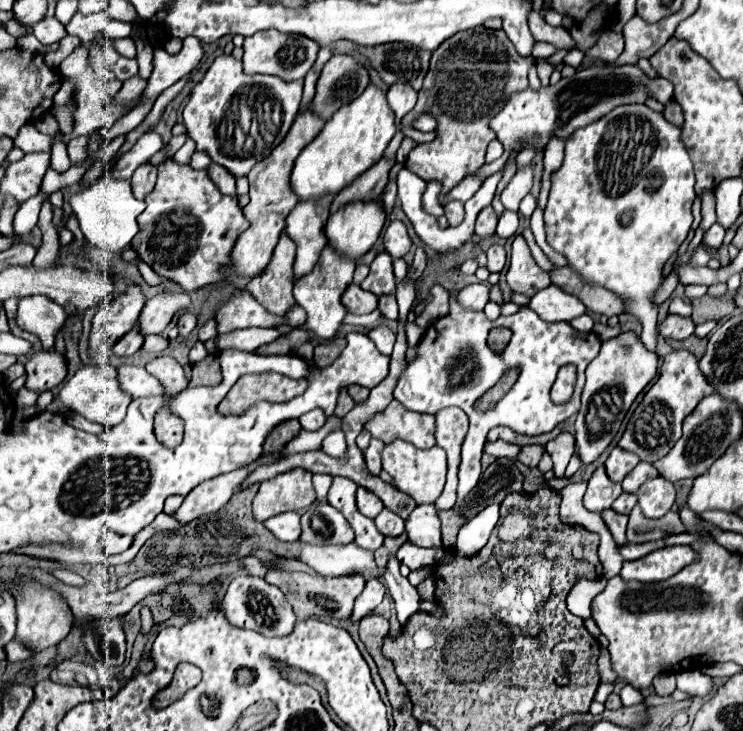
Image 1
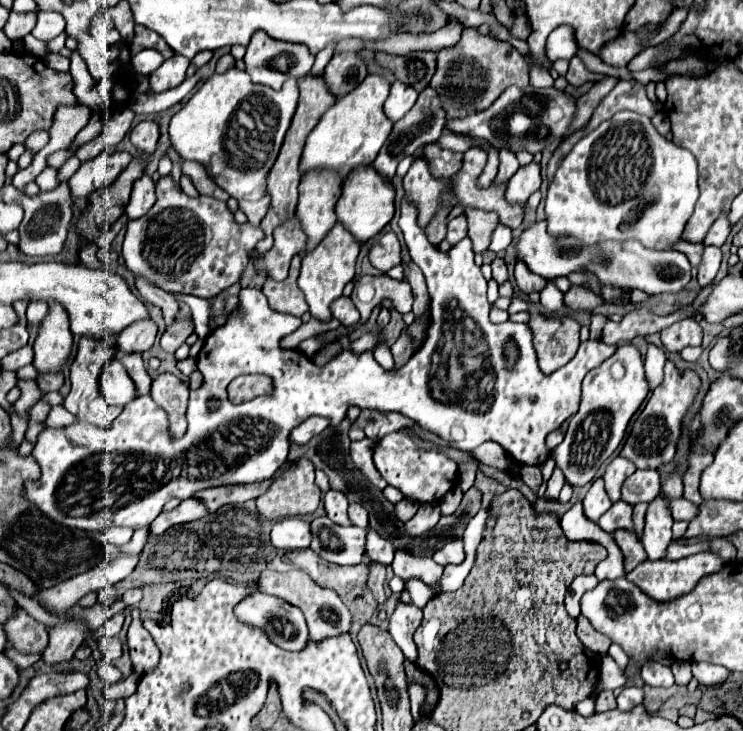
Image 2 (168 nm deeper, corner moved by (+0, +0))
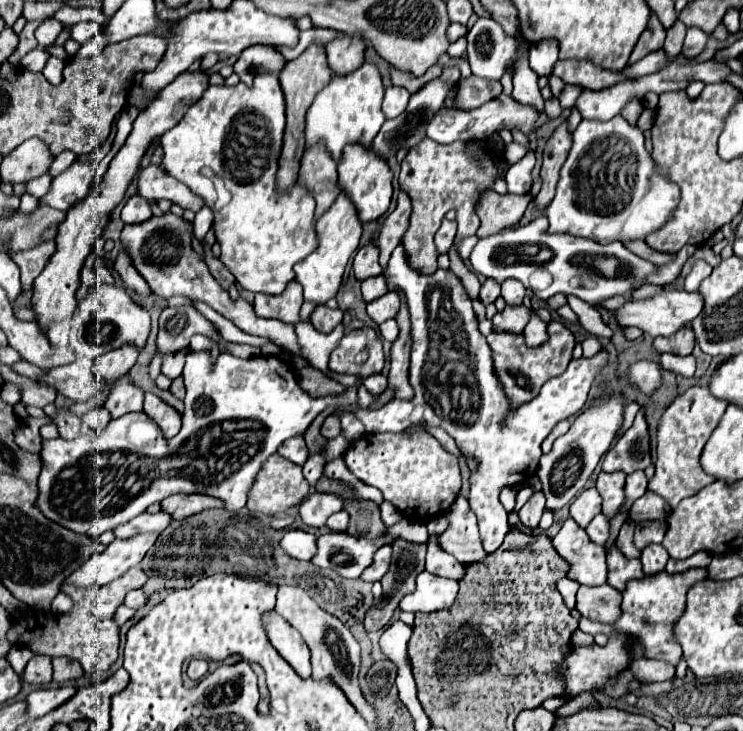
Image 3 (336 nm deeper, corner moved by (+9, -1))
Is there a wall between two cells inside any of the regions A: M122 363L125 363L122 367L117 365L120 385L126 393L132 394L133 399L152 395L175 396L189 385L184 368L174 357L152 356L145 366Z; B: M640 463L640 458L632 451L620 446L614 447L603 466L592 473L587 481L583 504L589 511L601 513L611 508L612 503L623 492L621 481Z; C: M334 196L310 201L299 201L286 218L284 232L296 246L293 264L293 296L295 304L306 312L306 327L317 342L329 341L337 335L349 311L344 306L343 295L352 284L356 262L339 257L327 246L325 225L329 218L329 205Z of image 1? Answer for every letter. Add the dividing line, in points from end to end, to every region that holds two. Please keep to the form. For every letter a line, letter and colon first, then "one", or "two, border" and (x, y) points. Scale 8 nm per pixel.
A: two, border (145, 366), (159, 380), (165, 388), (166, 394)
B: two, border (603, 466), (605, 472), (613, 480), (620, 482)
C: two, border (326, 246), (321, 250), (314, 266), (306, 274), (293, 282)

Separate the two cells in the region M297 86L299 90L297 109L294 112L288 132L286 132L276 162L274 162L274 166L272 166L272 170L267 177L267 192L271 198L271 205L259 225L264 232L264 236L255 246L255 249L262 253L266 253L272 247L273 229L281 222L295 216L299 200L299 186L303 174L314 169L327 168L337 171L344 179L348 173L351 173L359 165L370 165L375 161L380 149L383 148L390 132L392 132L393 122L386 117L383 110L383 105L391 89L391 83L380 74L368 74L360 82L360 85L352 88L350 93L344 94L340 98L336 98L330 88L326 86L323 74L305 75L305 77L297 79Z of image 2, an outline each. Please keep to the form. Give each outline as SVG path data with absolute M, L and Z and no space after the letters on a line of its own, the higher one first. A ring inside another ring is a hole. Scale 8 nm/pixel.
M323 74L305 75L305 77L297 79L297 86L299 90L297 109L294 112L288 132L286 132L276 162L274 162L274 166L272 166L272 170L267 177L267 192L271 198L271 205L259 225L262 232L264 232L264 236L255 246L255 249L262 253L266 253L272 247L273 229L277 225L280 225L281 222L287 221L288 218L295 216L299 200L299 186L303 176L300 172L299 164L305 141L312 129L314 129L314 126L316 126L317 121L320 121L321 114L325 113L325 110L328 110L329 107L332 107L337 99L334 93L330 91L330 88L326 86Z
M368 74L366 78L360 82L360 85L352 88L350 93L337 98L334 105L329 107L328 110L325 110L325 113L321 114L320 121L317 121L316 126L314 126L314 129L312 129L305 141L299 164L301 174L305 174L307 171L314 169L327 168L337 171L338 174L341 175L341 178L344 179L348 173L351 173L351 171L359 165L370 165L375 161L380 149L383 148L390 132L392 132L393 122L386 117L383 110L383 105L388 98L390 89L391 83L382 75Z

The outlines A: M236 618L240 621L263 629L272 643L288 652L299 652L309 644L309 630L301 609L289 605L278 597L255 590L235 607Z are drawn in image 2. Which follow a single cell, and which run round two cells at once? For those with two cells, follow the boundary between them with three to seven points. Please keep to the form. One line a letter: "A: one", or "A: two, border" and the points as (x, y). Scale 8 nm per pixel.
A: one

